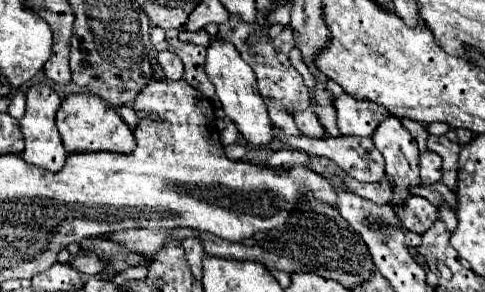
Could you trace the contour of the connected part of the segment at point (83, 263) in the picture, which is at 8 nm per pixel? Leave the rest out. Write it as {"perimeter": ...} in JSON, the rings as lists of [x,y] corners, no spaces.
{"perimeter":[[[79,255],[71,261],[71,267],[75,267],[81,275],[99,275],[105,271],[105,265],[101,265],[101,259],[97,255]]]}

